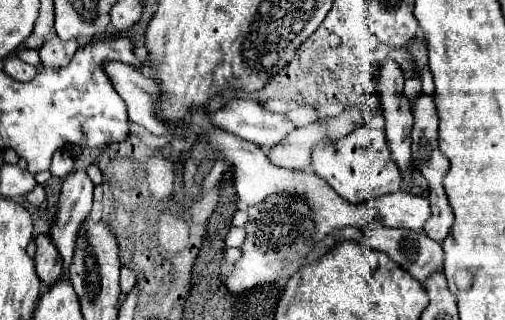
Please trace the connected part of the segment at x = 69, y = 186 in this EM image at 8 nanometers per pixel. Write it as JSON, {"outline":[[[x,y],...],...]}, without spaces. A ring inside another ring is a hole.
{"outline":[[[76,170],[76,172],[68,174],[62,182],[60,200],[58,200],[54,224],[50,230],[50,240],[56,246],[62,262],[64,262],[64,266],[62,266],[64,280],[68,278],[66,274],[68,274],[68,266],[72,262],[78,226],[82,224],[82,220],[86,220],[86,216],[92,210],[92,188],[94,188],[94,184],[86,176],[84,170]]]}

